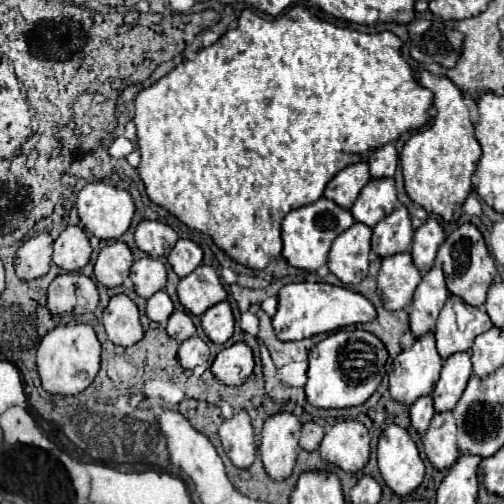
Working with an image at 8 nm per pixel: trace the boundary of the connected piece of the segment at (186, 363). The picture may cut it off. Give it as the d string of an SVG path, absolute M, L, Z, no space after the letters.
M192 336L180 344L178 358L180 358L180 364L184 368L190 368L190 370L200 366L200 364L206 364L210 358L208 344L204 340L200 340L198 336Z

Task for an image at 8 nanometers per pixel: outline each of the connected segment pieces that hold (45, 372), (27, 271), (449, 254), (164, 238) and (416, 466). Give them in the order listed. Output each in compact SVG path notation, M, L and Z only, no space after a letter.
M58 324L50 330L36 352L38 374L42 386L50 394L78 394L82 392L98 374L100 368L100 342L96 332L88 324Z
M40 232L28 238L16 252L14 268L22 280L34 280L44 276L52 264L52 244L50 232Z
M466 222L446 236L442 246L438 248L436 264L444 270L446 286L450 290L450 294L460 296L464 302L468 302L472 306L482 306L486 302L488 286L494 282L498 270L496 270L494 258L490 256L488 248L486 248L482 232L474 224Z
M142 220L134 232L136 244L150 256L168 256L174 244L178 242L178 234L172 226L158 220Z
M388 424L380 434L378 466L384 482L398 496L408 496L422 482L426 470L412 436L398 424Z

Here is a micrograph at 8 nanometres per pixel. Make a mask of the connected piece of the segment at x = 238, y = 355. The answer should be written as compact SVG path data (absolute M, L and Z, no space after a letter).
M246 342L226 346L214 360L212 372L216 380L228 386L240 386L254 370L254 354Z

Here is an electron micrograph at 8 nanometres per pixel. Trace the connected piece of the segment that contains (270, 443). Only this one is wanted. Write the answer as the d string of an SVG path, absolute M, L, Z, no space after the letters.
M278 412L264 422L260 456L270 478L284 480L292 474L296 454L300 451L301 426L294 412Z

